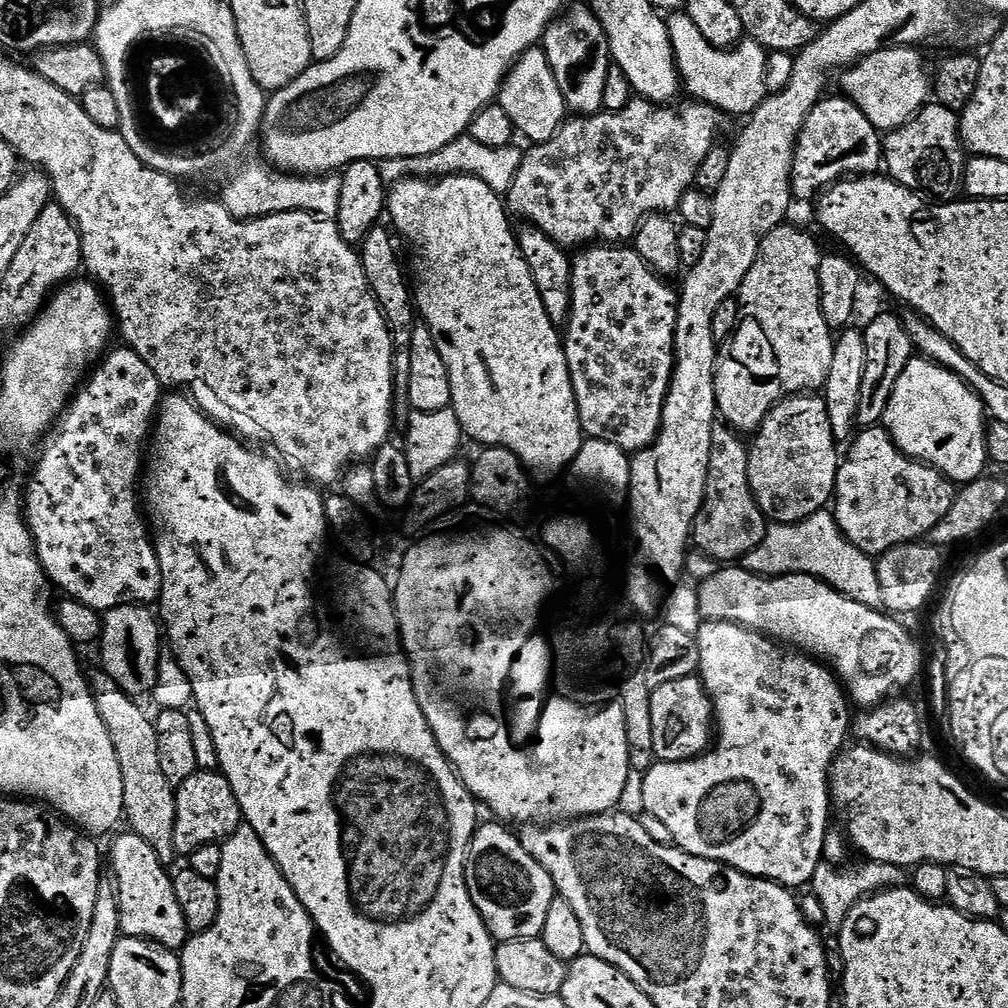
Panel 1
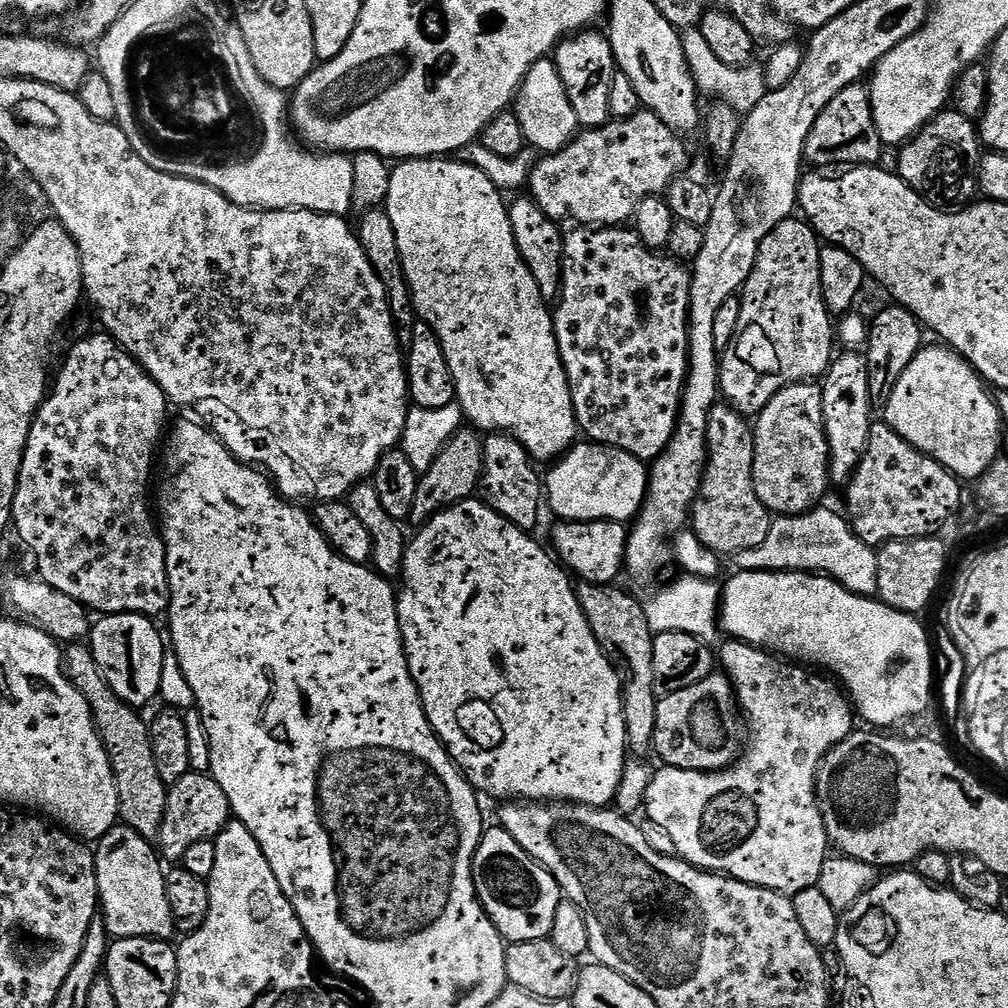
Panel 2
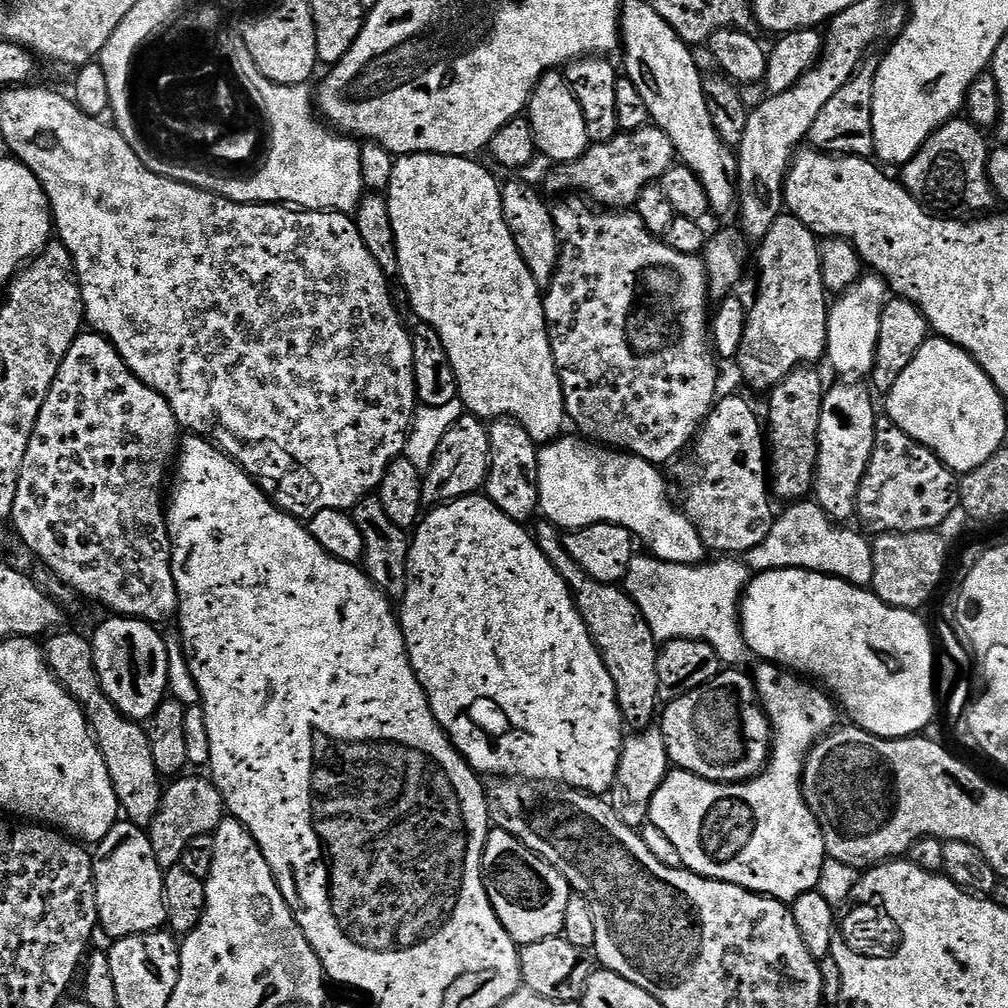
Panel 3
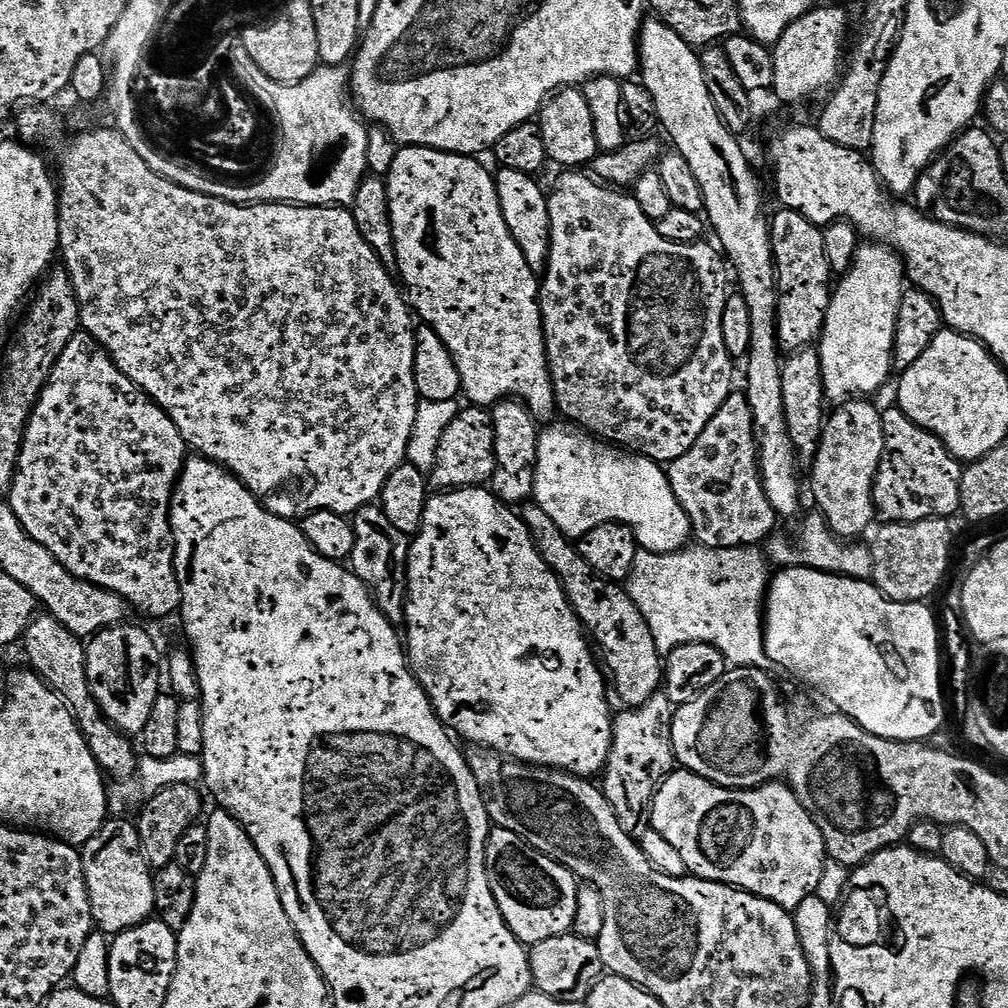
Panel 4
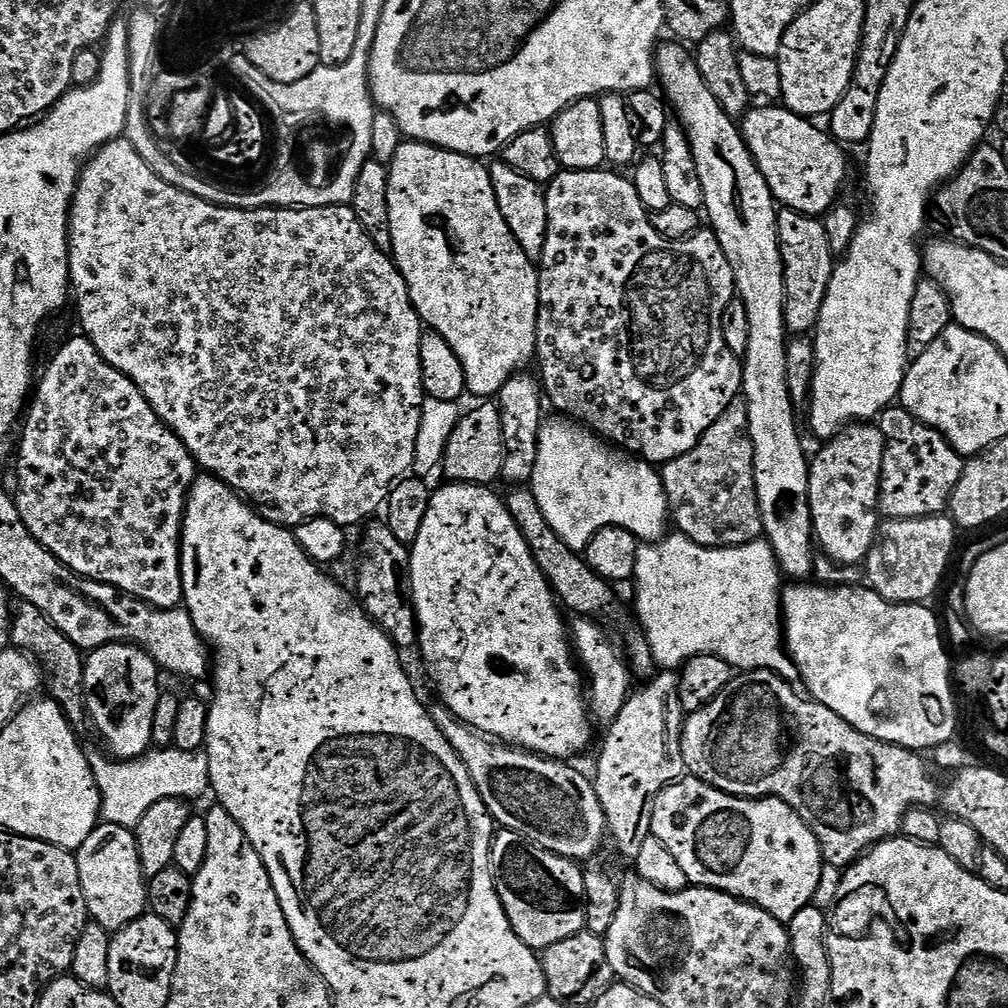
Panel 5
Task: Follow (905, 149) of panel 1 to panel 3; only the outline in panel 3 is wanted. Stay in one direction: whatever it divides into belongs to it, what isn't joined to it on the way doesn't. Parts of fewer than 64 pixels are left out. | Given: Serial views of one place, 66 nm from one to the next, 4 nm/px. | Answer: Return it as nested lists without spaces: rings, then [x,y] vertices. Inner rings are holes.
[[[957,118],[949,120],[934,135],[927,140],[918,150],[918,154],[914,154],[914,158],[910,158],[908,164],[903,165],[902,183],[904,189],[921,202],[929,202],[928,200],[936,200],[936,204],[940,208],[965,208],[968,214],[988,214],[993,211],[992,208],[998,204],[998,197],[993,191],[992,183],[988,180],[988,153],[990,151],[990,143],[983,131],[977,128],[968,118]]]

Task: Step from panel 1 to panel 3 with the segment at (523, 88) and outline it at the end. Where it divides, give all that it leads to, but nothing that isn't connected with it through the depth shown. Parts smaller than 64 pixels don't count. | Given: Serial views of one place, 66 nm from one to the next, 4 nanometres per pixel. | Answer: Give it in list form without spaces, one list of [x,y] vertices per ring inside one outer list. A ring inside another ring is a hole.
[[[559,71],[548,72],[536,83],[532,97],[528,100],[526,118],[534,130],[537,153],[550,158],[553,165],[569,164],[571,160],[577,160],[590,146],[582,106],[578,106],[572,88]]]

